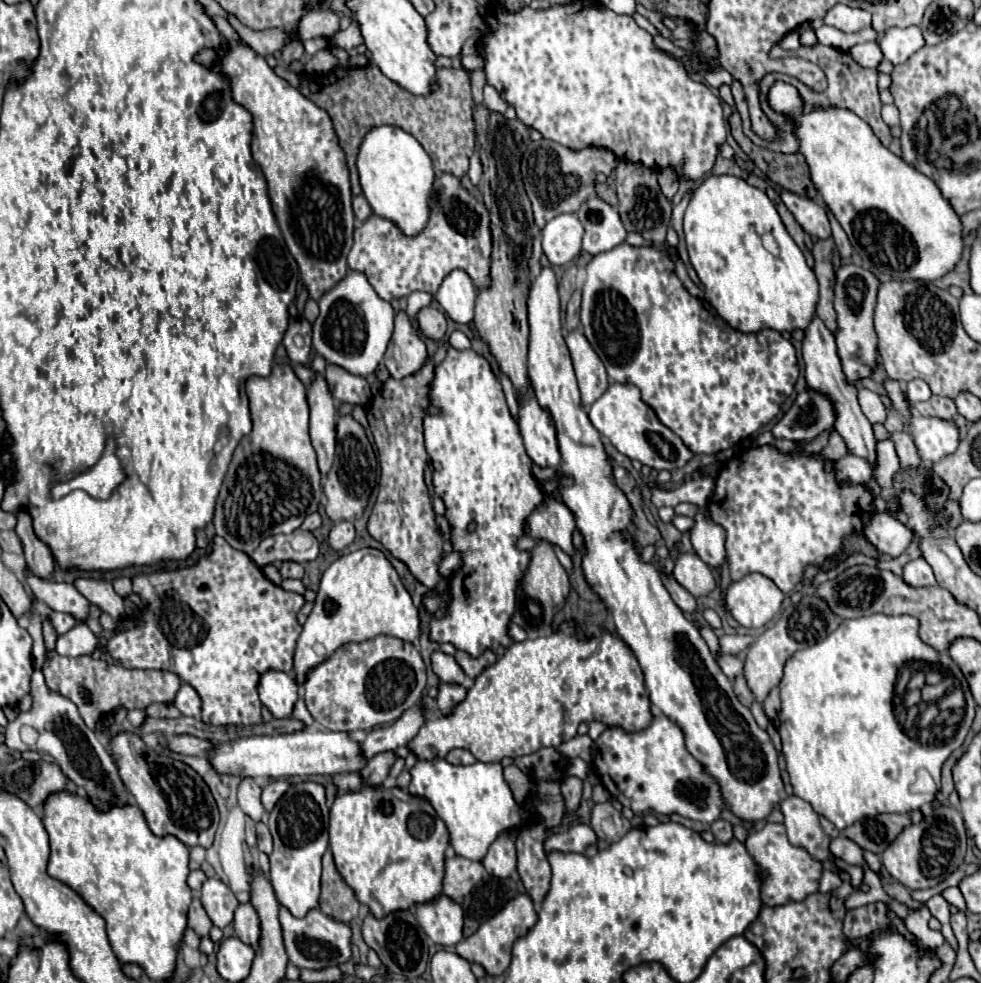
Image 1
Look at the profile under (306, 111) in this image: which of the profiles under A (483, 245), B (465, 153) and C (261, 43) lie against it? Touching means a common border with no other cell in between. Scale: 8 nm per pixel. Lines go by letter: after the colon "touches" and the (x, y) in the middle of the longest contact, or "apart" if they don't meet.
A: touches (350, 248)
B: touches (333, 128)
C: touches (255, 51)

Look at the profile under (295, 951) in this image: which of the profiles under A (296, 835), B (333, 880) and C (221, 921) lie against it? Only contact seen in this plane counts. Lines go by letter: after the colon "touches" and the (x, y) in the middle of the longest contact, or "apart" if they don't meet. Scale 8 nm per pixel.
A: touches (297, 916)
B: touches (331, 917)
C: apart

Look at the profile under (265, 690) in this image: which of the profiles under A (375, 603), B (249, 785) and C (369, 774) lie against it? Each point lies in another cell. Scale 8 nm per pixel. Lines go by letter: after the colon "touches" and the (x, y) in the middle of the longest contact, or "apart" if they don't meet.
A: touches (295, 679)
B: apart
C: apart

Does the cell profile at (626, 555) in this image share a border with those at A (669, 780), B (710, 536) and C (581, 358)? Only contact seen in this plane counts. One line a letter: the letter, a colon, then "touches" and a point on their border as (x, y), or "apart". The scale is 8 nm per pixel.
A: touches (707, 774)
B: apart
C: touches (574, 371)

